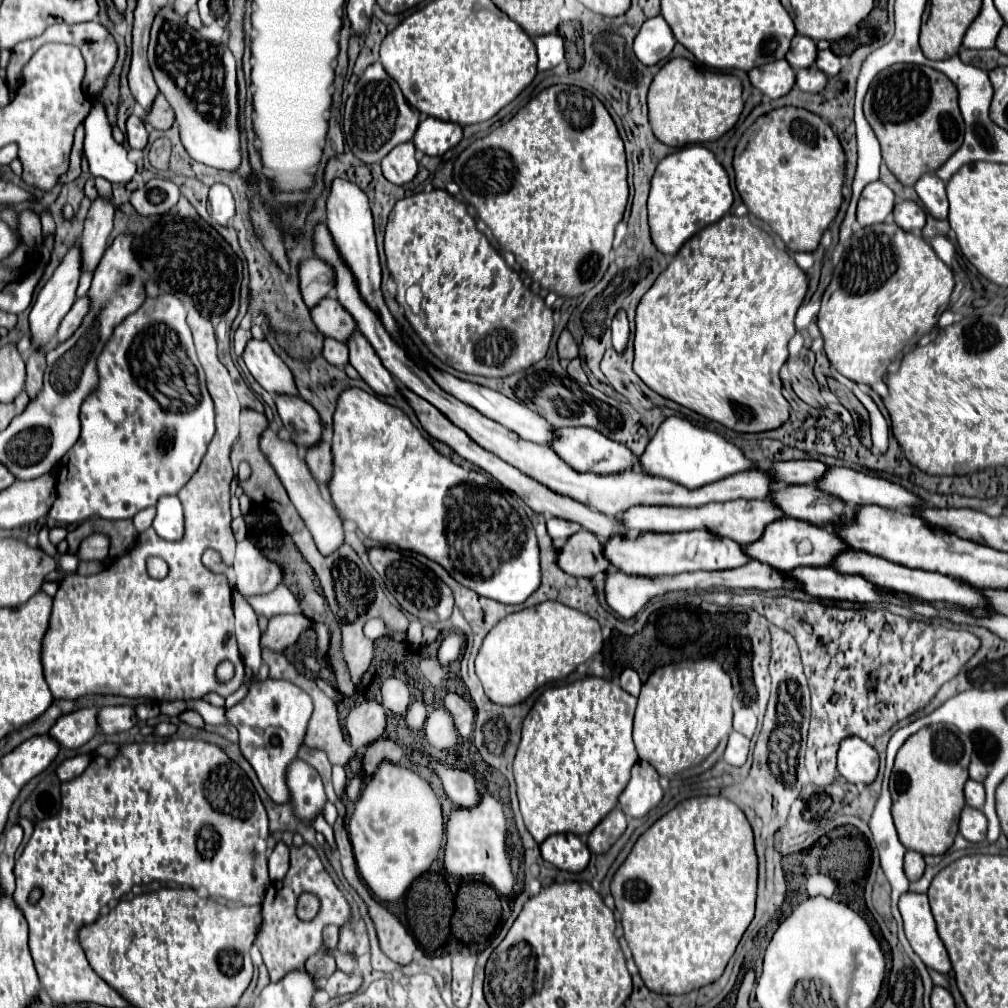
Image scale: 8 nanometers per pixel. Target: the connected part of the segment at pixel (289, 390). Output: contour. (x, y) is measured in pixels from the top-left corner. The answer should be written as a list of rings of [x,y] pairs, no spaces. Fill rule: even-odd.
[[[252,339],[244,351],[244,363],[252,377],[272,395],[298,395],[296,381],[288,365],[274,353],[268,341]]]

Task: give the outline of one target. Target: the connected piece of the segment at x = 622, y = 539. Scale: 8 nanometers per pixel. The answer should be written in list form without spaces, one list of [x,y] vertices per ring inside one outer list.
[[[686,531],[686,533],[638,533],[636,537],[630,535],[612,535],[604,545],[602,545],[602,553],[608,559],[610,565],[618,567],[620,571],[628,573],[628,575],[648,575],[648,577],[656,577],[656,575],[676,575],[676,573],[684,573],[684,571],[722,571],[722,569],[736,569],[744,563],[748,563],[748,557],[744,557],[744,553],[740,553],[740,545],[734,543],[732,539],[726,537],[716,537],[708,531]]]

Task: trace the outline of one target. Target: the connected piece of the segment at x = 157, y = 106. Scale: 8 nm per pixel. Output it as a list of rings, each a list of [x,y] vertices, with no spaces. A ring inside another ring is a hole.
[[[156,95],[150,111],[144,115],[144,121],[160,131],[172,127],[172,107],[168,105],[168,101],[164,101],[164,95]]]

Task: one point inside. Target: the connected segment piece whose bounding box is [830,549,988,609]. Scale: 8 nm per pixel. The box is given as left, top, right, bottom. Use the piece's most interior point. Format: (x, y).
(929, 586)

